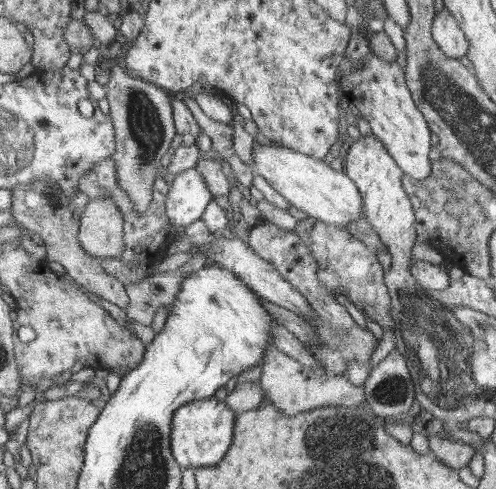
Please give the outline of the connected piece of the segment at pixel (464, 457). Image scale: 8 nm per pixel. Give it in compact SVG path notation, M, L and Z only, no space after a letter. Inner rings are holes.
M447 436L428 437L432 454L446 466L458 471L470 464L474 454L479 448L474 448L470 444L463 443Z

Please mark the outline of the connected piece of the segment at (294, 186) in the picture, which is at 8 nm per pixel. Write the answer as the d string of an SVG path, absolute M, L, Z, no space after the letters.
M254 144L253 169L293 206L306 212L310 217L322 219L337 227L348 228L348 224L352 220L358 221L358 219L366 218L363 197L356 182L350 178L346 169L344 172L334 170L324 160L290 149L284 144L277 145Z

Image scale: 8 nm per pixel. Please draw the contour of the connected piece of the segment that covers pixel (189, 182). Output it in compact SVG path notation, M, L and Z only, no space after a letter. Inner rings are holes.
M198 168L178 174L168 196L168 217L175 228L187 228L202 219L216 196Z

